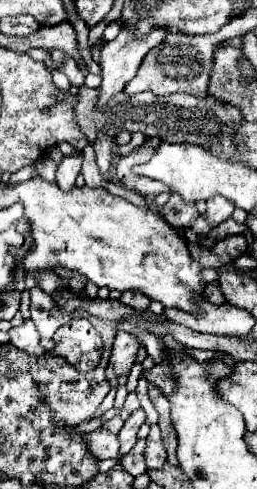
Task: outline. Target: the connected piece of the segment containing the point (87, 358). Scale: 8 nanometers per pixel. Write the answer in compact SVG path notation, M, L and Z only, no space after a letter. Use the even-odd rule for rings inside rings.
M71 319L55 333L55 355L63 355L81 373L99 365L103 341L87 319Z

